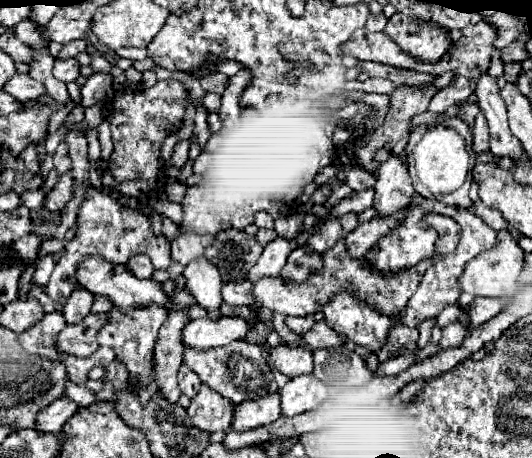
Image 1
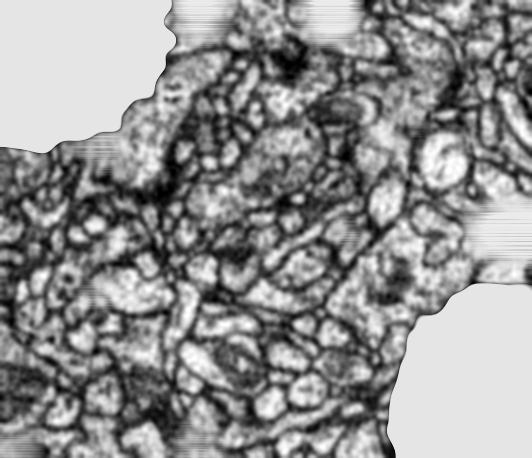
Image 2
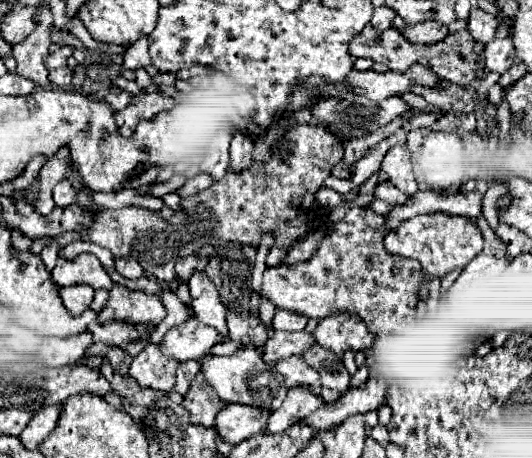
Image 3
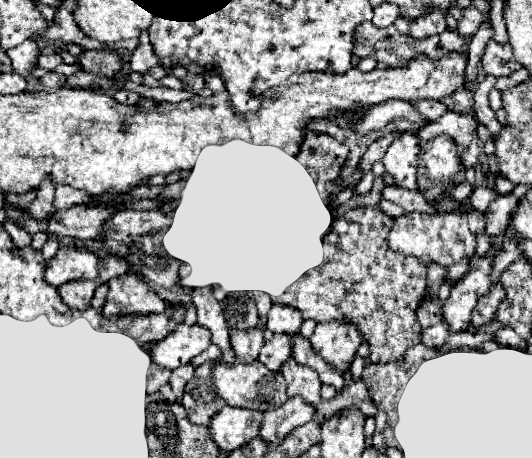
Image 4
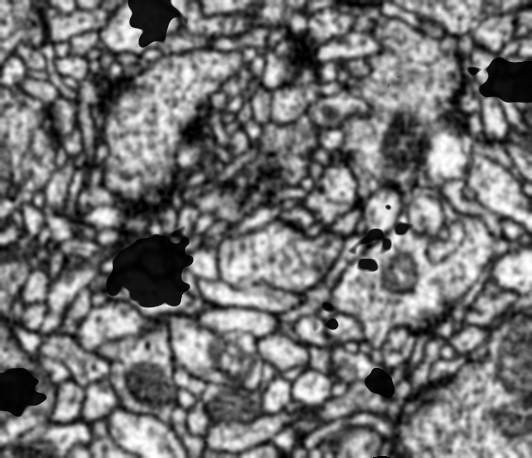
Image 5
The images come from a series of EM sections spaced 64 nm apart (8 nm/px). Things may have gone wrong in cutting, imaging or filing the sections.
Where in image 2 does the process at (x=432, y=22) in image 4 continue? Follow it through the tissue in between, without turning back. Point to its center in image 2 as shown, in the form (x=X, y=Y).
(x=407, y=100)

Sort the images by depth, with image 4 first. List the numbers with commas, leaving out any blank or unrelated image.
4, 3, 1, 2, 5

